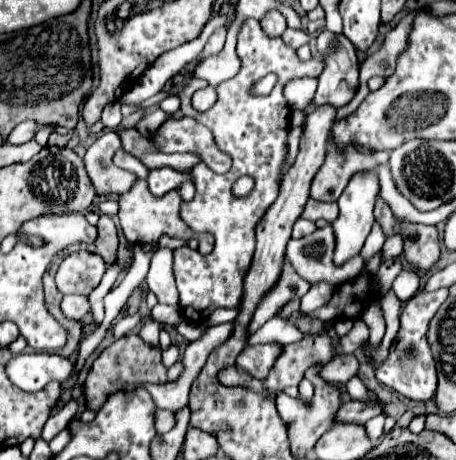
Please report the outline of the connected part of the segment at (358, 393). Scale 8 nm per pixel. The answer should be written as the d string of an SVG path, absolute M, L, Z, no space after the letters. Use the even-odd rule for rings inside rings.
M353 376L347 382L347 392L351 394L353 400L359 400L359 402L365 402L367 400L367 388L365 388L365 384L363 384L363 380L359 376Z

